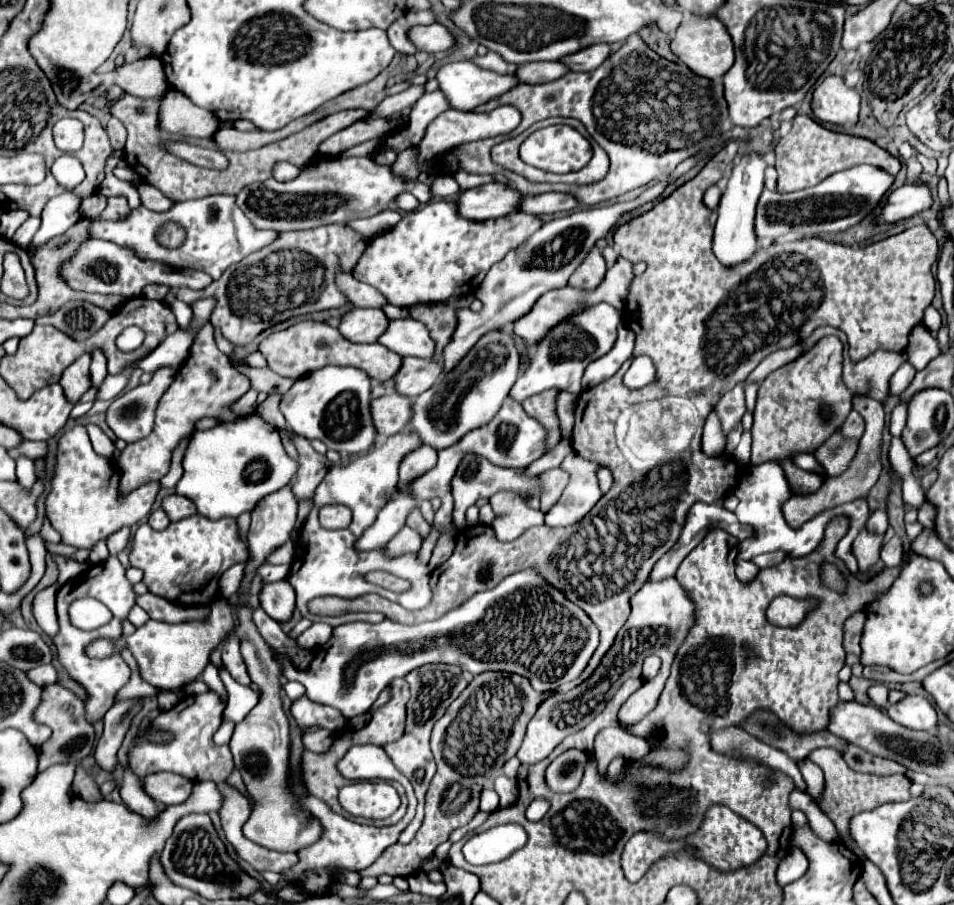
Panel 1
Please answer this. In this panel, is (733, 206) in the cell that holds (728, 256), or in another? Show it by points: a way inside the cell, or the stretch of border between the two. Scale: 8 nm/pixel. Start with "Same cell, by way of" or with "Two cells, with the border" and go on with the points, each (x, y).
Same cell, by way of (728, 248)

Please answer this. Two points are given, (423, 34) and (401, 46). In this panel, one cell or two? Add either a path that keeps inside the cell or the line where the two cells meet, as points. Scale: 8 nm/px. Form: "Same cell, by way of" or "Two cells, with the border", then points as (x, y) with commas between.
Two cells, with the border (416, 52), (416, 47), (407, 37), (409, 29), (415, 25), (426, 25), (435, 21)

